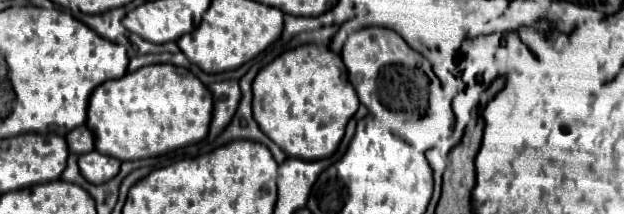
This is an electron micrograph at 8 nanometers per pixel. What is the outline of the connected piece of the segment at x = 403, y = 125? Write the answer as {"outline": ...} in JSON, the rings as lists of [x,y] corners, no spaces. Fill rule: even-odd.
{"outline":[[[385,27],[359,29],[347,37],[341,57],[359,101],[369,109],[373,119],[383,123],[393,135],[401,137],[423,153],[439,141],[443,129],[445,137],[453,135],[455,115],[451,109],[451,99],[443,91],[441,81],[433,69],[429,79],[429,73],[425,71],[427,59],[413,51],[395,31]]]}

